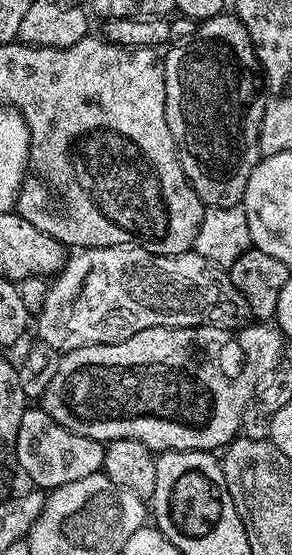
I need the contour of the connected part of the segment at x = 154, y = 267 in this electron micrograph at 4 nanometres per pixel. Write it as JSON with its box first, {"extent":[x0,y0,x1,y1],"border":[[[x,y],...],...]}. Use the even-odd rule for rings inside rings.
{"extent":[34,245,249,353],"border":[[[114,245],[76,249],[64,260],[64,268],[51,280],[46,301],[35,316],[34,331],[40,334],[45,348],[57,353],[89,347],[95,343],[117,343],[134,333],[151,327],[202,327],[219,325],[229,329],[243,327],[249,322],[246,297],[234,289],[227,270],[209,259],[187,255],[155,255],[141,247]]]}

